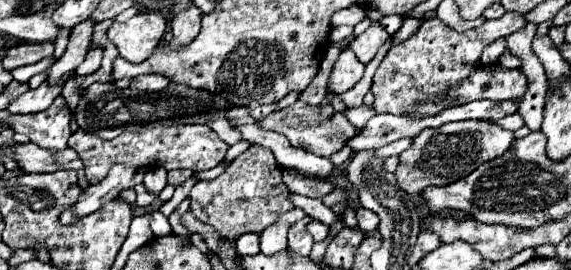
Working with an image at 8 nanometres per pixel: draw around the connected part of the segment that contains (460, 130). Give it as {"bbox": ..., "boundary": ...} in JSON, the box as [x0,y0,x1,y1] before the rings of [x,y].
{"bbox":[395,121,513,193],"boundary":[[[457,121],[445,123],[437,129],[423,129],[417,137],[411,139],[411,147],[399,155],[399,165],[395,171],[397,184],[407,193],[421,193],[425,187],[431,185],[449,185],[473,173],[481,163],[503,155],[511,147],[513,139],[513,131],[507,131],[491,121]]]}

